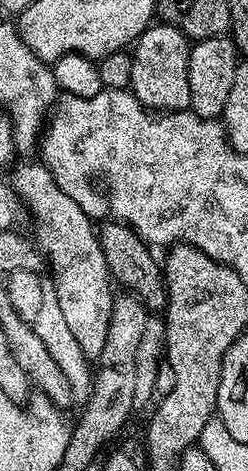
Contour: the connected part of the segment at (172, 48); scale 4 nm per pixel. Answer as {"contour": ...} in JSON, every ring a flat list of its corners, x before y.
{"contour":[[152,24,135,39,133,49,130,51,133,60,133,80,129,89,144,108,152,112,170,112,190,107,191,47,192,43,178,28,166,24]]}

